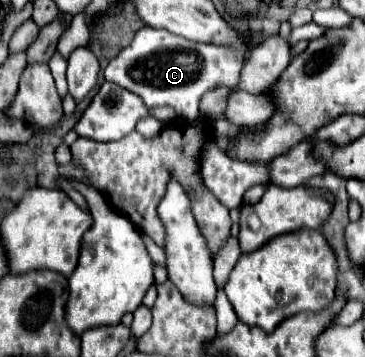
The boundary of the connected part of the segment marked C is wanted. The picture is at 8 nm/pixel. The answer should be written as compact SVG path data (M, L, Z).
M141 27L127 49L105 67L105 79L137 93L147 107L173 107L179 119L195 119L199 99L217 87L237 87L245 57L227 47L195 43L165 29Z

